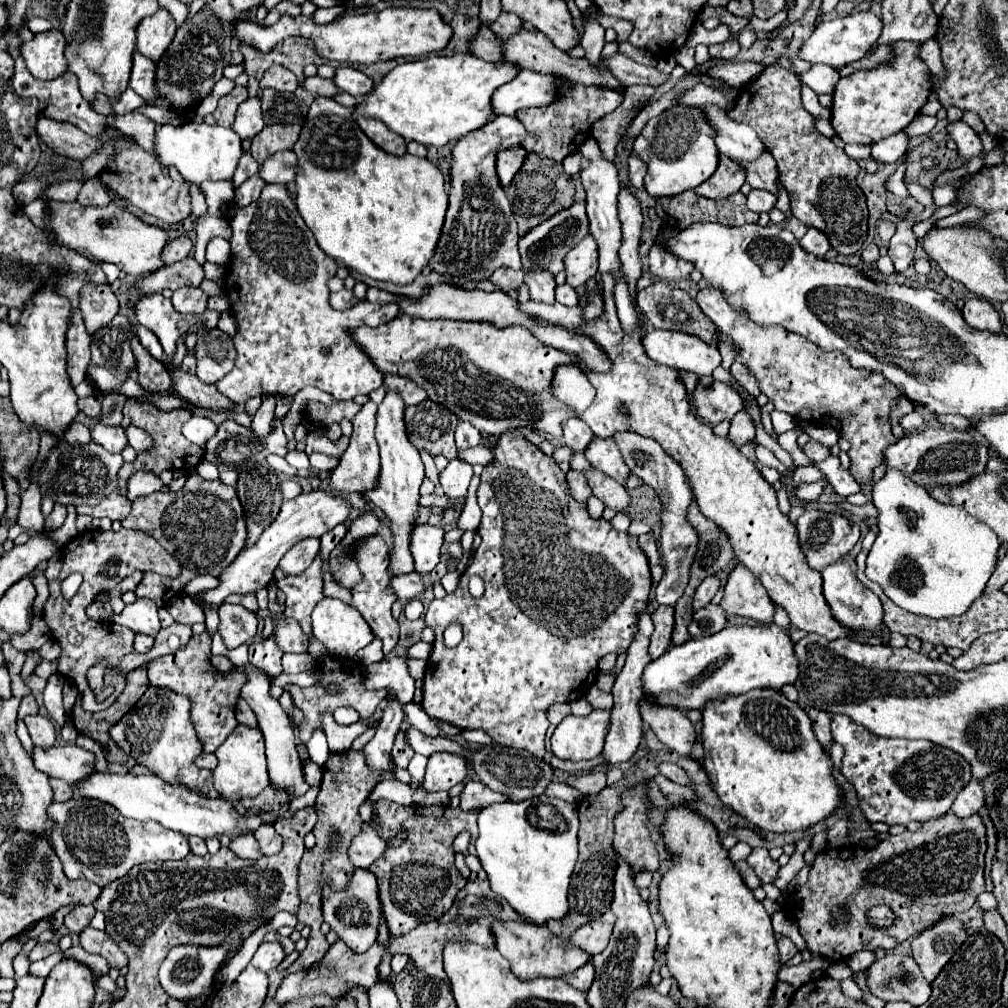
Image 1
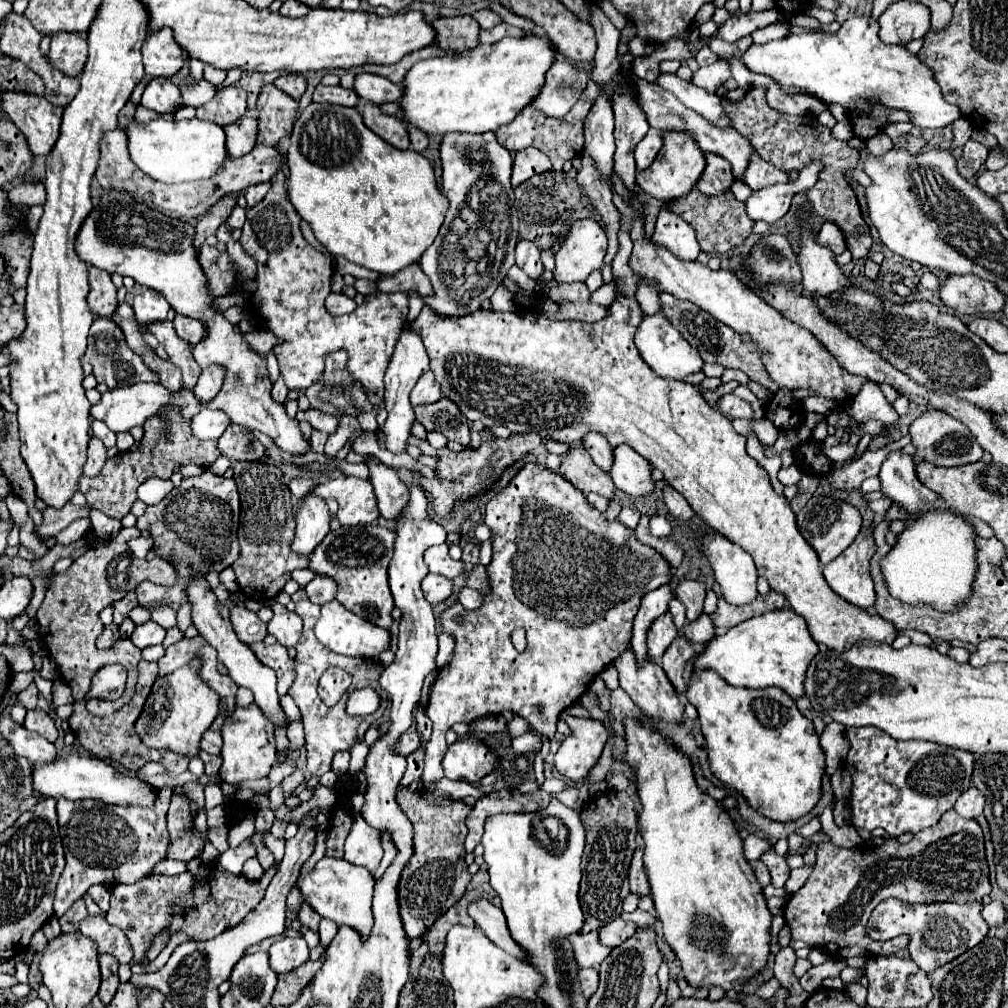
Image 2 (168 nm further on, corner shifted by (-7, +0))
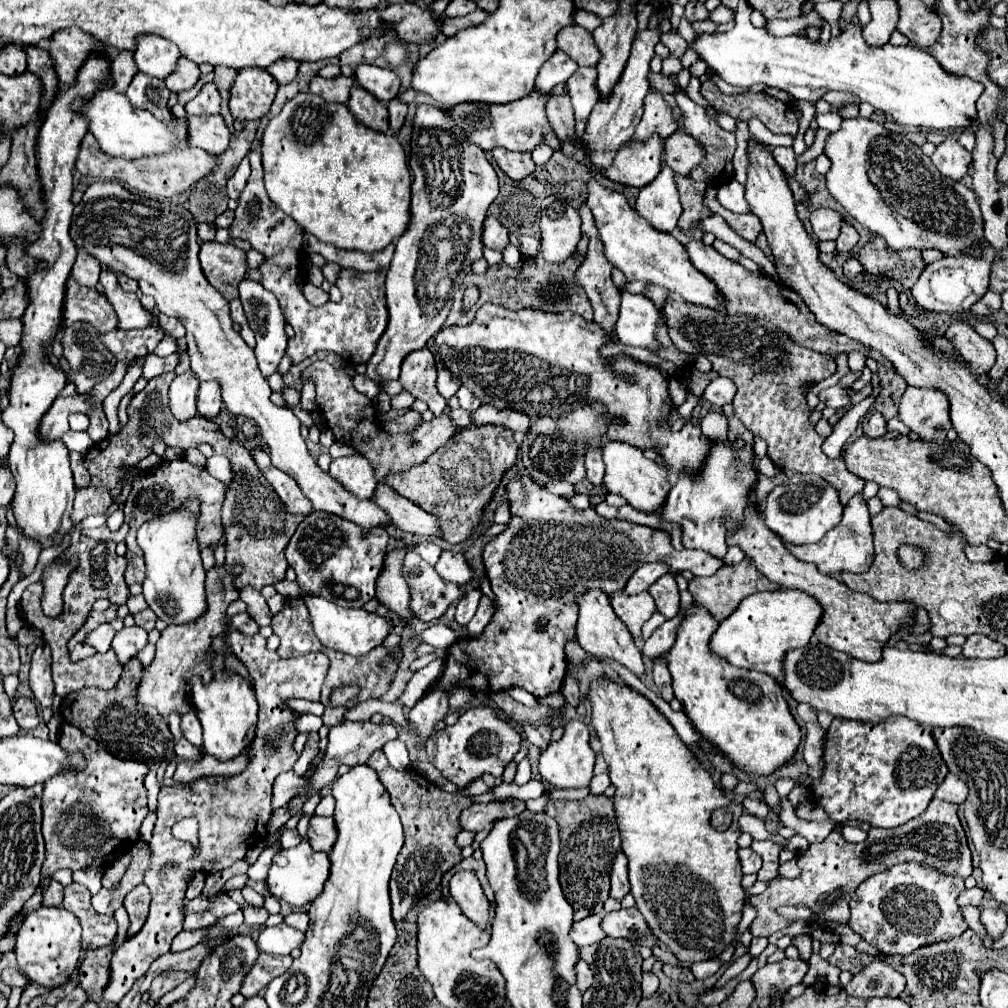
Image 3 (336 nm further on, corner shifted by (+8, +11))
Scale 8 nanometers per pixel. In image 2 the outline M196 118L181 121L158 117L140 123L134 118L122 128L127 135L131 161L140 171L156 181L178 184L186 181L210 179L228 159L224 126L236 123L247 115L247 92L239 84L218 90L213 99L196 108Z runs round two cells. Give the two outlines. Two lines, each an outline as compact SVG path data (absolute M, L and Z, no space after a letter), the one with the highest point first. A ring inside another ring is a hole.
M239 84L218 90L213 99L196 108L196 118L224 127L247 115L247 92Z
M158 117L147 123L140 123L133 118L122 131L127 135L131 161L140 171L163 183L178 184L210 179L228 159L226 134L222 127L212 121L197 118L174 121Z

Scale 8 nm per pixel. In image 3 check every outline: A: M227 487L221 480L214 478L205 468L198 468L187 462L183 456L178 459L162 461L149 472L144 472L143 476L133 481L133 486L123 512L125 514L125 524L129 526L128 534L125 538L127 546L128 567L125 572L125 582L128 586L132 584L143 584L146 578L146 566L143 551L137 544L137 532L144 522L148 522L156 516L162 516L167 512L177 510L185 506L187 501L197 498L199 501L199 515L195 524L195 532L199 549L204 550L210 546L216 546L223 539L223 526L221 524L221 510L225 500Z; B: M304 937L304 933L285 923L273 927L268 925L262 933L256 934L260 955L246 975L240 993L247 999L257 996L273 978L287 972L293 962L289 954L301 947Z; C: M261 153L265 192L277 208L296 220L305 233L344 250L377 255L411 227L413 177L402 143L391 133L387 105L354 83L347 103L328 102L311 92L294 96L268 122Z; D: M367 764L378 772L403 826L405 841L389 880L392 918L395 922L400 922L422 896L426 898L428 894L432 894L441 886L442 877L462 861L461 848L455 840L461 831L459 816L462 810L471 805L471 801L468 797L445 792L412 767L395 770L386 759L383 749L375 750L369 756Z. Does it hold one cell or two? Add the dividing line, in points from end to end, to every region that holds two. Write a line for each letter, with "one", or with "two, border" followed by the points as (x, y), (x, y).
A: one
B: two, border (260, 953), (274, 954), (288, 955)
C: two, border (346, 103), (347, 109), (359, 121), (374, 130), (390, 133)
D: one

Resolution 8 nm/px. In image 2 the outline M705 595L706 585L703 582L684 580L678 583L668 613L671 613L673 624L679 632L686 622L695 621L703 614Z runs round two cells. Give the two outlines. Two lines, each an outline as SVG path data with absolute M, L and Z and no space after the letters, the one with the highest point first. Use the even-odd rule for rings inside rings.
M684 580L675 589L675 598L683 604L686 622L695 621L703 614L703 601L706 595L706 585L700 581Z
M674 597L669 603L668 613L671 613L673 624L680 632L681 628L686 624L685 607L683 607L683 604Z

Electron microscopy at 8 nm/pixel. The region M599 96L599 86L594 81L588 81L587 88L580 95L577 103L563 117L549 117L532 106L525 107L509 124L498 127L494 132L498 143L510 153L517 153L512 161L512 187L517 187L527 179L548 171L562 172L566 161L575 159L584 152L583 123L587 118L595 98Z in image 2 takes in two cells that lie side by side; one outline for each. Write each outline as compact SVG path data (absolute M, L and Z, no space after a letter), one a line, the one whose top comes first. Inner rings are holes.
M588 81L587 88L580 95L577 103L563 117L549 117L544 115L542 111L536 110L532 106L525 107L519 115L515 116L509 124L498 127L498 131L494 132L498 143L503 145L510 153L515 153L526 149L527 147L535 147L547 155L552 164L553 171L562 172L563 164L566 161L575 159L584 152L584 132L583 123L587 118L595 98L599 96L599 86L594 81Z
M527 147L519 152L512 161L512 187L517 187L527 179L548 171L552 171L552 164L547 155L535 147Z

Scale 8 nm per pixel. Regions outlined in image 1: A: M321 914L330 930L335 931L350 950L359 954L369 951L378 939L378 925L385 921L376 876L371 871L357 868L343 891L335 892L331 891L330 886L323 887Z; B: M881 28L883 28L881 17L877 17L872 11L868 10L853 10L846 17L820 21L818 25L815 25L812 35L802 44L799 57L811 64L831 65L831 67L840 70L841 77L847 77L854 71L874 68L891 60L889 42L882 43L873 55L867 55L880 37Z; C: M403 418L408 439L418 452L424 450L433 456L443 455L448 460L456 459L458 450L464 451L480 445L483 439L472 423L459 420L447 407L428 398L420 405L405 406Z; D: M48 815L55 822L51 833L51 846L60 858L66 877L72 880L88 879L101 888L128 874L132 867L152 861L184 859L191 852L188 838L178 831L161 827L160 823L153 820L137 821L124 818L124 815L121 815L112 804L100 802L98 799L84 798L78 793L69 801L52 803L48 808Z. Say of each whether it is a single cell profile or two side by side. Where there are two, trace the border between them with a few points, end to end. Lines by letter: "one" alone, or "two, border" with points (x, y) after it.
A: one
B: two, border (867, 55), (848, 62), (839, 69)
C: two, border (459, 420), (454, 431), (454, 443), (457, 450)
D: one

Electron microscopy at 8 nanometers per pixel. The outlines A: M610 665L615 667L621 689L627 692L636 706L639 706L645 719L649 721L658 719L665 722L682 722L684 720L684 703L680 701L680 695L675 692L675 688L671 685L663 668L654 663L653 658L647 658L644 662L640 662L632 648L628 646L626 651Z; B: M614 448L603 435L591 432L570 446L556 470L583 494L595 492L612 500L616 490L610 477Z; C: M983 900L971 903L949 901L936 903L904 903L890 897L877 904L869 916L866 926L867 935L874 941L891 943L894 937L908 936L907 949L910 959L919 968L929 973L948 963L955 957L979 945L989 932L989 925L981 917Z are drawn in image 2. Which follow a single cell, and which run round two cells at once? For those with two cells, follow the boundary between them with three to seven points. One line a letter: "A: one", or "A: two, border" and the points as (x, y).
A: one
B: two, border (582, 440), (584, 448), (592, 460), (609, 474)
C: one

